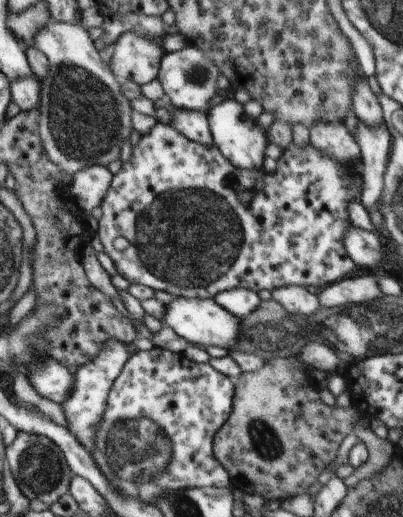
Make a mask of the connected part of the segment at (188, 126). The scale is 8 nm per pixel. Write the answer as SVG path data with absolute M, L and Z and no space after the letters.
M176 109L171 122L178 132L207 147L214 146L208 117L204 112Z

